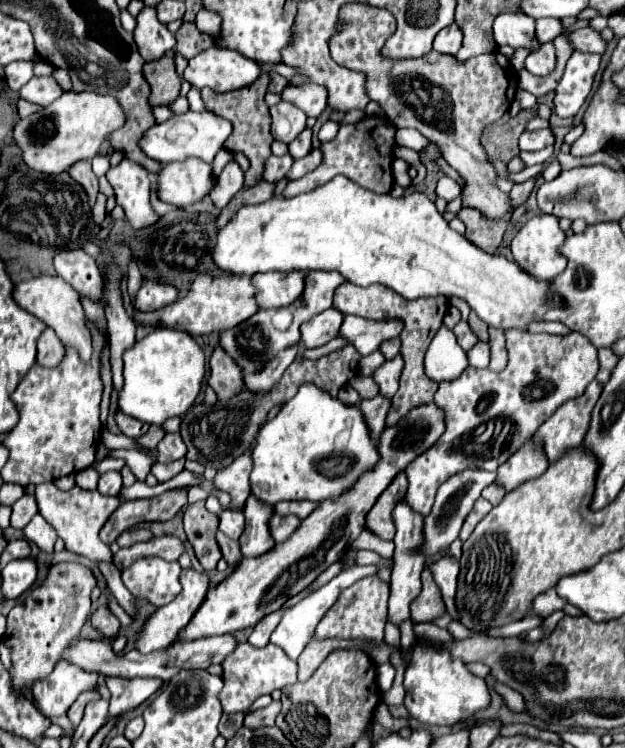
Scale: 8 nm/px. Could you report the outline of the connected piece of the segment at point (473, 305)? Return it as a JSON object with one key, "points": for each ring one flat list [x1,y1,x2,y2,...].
{"points":[[334,177,328,183,324,183,322,187,316,187,310,193,302,193,298,197,286,199,286,197,274,197,266,203,260,205,252,205,252,207,242,207,224,229,218,231,216,237,216,247,212,249,212,261,216,263,218,269,222,271,230,271,234,275,256,275,256,273,264,273,264,271,292,271,292,269,302,269,302,271,338,271,340,275,344,275,350,283,358,285,358,287,368,287,374,283,380,283,388,289,392,289,394,293,402,295,404,299,420,299,420,297,436,297,436,295,456,295,460,299,464,299,472,311,476,311,476,315,488,323,490,327,498,327,498,329,508,329,508,327,518,327,526,331,526,325,534,321,534,315,540,315,540,311,544,311,544,307,558,307,560,299,554,297,554,303,548,303,548,283,536,283,530,275,524,275,524,271,520,271,520,267,516,267,516,263,504,259,502,255,488,255,482,249,478,249,476,245,472,245,464,235,458,235,456,231,452,231,448,227,448,223,442,219,442,215,438,213,436,205,432,199,428,199,424,193,408,193,402,199,394,199,392,195,376,195,374,191,362,189,360,185,356,185,354,181,350,181,348,177]]}

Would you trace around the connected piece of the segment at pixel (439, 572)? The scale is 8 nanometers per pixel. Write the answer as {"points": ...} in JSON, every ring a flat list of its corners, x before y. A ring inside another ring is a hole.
{"points":[[444,557,442,561,434,563,430,567,440,591,442,591,442,597,444,597,444,603,446,603,446,613,454,619,454,621,460,621,460,615,456,611,456,603,454,603,454,597,456,597,456,577,458,577,458,561,452,559,452,557]]}

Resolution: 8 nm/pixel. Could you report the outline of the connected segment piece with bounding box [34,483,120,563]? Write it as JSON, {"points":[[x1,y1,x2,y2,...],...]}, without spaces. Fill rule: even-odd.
{"points":[[40,483,36,485,36,503,38,513,56,529,58,537,64,541,66,551,84,555,92,563,112,561,112,553,108,545,104,545,98,537,98,531,106,523,106,519,114,513,114,509,120,505,118,497,106,497,98,491,84,491,80,487,72,487,70,491,60,491,54,487,54,483]]}

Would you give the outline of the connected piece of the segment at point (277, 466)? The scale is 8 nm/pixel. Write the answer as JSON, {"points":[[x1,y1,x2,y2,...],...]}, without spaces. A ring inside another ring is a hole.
{"points":[[304,385,274,419,266,421,256,437,252,447,250,493,266,505,302,499,324,501,348,489,368,467,374,467,376,459,376,439,370,437,358,405,348,407,326,391],[266,481,280,489,264,489]]}

